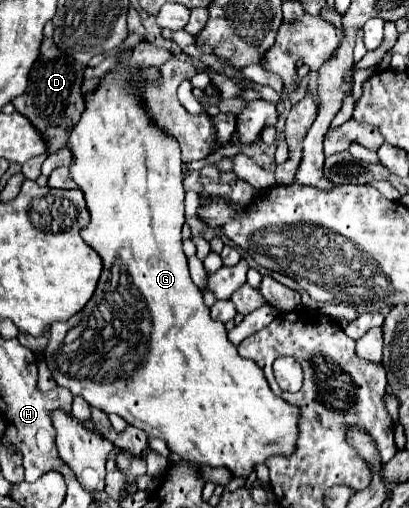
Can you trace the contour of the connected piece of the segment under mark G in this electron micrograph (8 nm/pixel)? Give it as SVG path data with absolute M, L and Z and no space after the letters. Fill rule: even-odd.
M118 61L116 67L100 79L98 87L84 97L86 109L84 109L78 125L70 133L70 149L72 149L70 173L72 173L72 179L78 183L78 187L84 191L88 211L90 211L90 225L80 231L82 239L102 257L104 271L98 281L98 289L96 289L94 297L88 301L86 309L82 309L82 313L76 313L70 321L54 323L50 327L50 343L44 351L46 365L52 371L52 377L58 385L68 387L72 391L72 395L82 395L88 401L88 405L98 407L100 411L104 411L108 415L116 413L116 415L124 417L130 425L150 431L150 433L158 435L160 439L164 435L164 441L166 441L170 453L180 455L184 461L190 461L196 465L226 467L234 477L246 479L254 471L256 465L268 461L270 457L274 457L274 455L288 457L290 453L294 453L296 439L300 433L300 429L298 429L300 407L288 405L288 401L284 401L282 397L274 397L274 393L270 393L270 385L268 385L262 369L258 369L258 365L254 365L254 361L238 355L236 347L226 337L224 323L210 319L210 309L206 307L206 303L202 299L202 291L190 279L188 259L182 251L182 235L180 235L182 225L184 225L184 193L186 193L184 185L182 185L180 145L170 133L166 133L166 129L154 125L154 117L148 113L146 99L140 93L142 87L146 87L146 85L158 87L160 83L162 83L162 75L160 75L158 67L130 67L124 61Z

